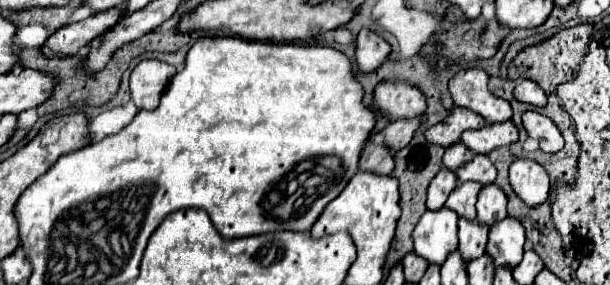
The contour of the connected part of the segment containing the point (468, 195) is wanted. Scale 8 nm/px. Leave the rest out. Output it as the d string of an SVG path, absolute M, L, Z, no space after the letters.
M466 181L462 183L460 187L456 187L448 201L446 201L446 207L452 209L458 217L464 217L468 221L474 221L476 219L476 199L478 199L478 193L480 193L480 187L478 183L474 181Z

